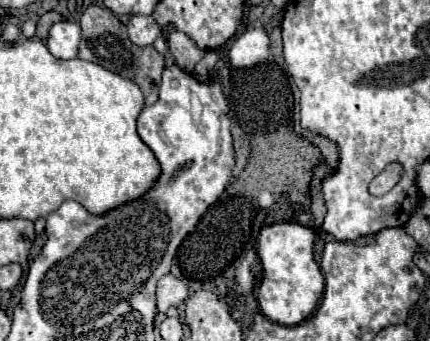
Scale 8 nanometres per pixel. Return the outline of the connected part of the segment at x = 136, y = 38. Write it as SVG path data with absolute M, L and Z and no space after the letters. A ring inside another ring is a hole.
M130 16L126 28L130 40L136 46L150 46L162 34L162 28L152 16Z

